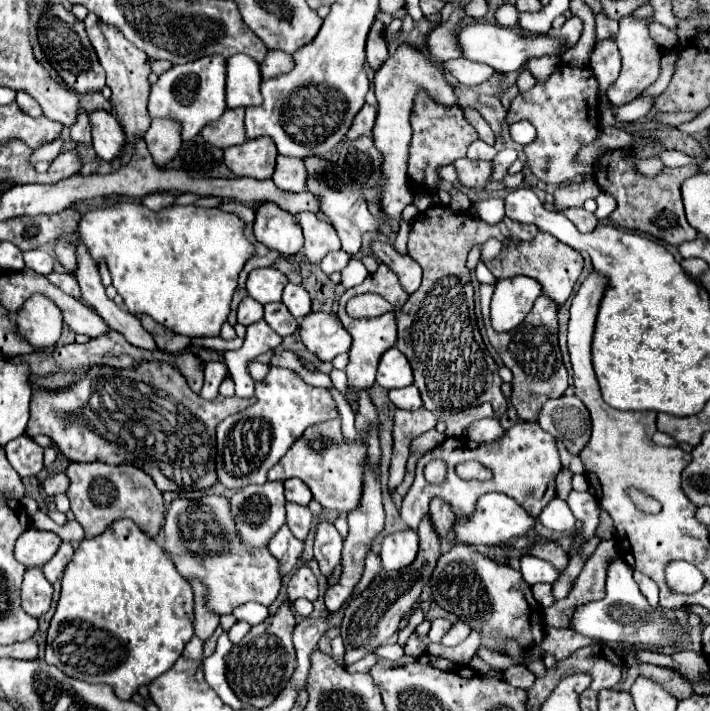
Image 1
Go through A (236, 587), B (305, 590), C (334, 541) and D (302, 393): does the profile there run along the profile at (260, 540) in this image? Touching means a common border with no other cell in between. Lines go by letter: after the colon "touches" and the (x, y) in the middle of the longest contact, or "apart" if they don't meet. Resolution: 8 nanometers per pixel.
A: touches (236, 531)
B: apart
C: apart
D: touches (247, 485)

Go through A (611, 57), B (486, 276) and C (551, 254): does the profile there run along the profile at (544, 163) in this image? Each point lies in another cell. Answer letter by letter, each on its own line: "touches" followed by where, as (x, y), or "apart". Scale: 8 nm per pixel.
A: touches (594, 76)
B: apart
C: apart

